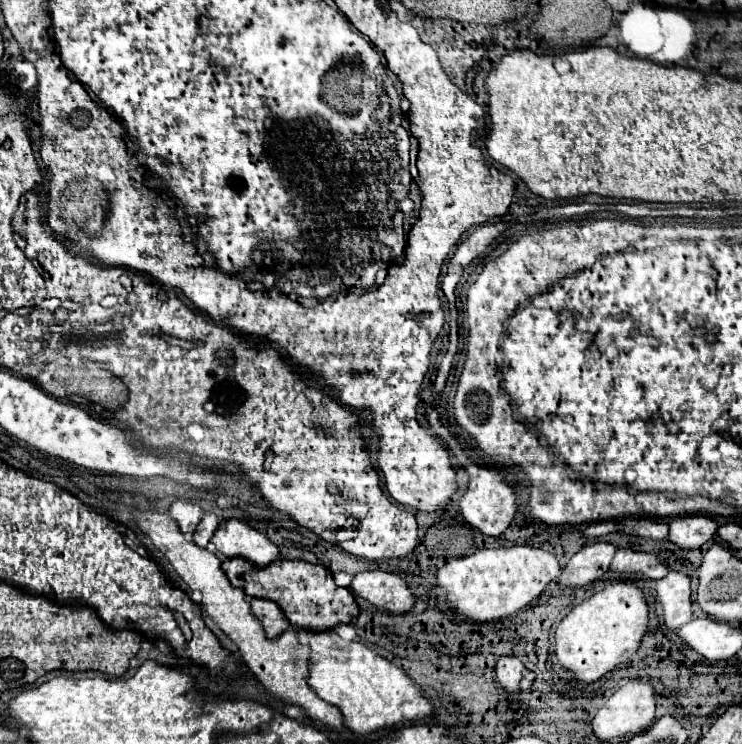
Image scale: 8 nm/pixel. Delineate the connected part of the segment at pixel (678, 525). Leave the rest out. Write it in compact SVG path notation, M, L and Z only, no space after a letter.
M706 515L676 517L670 521L666 539L680 549L698 549L716 533L716 527L716 521Z

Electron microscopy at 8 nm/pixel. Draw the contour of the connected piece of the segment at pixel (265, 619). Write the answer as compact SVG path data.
M252 599L250 607L252 607L252 613L256 615L256 619L262 623L264 633L266 633L268 639L278 637L280 633L284 633L290 627L288 619L284 617L284 613L280 611L280 607L274 601Z

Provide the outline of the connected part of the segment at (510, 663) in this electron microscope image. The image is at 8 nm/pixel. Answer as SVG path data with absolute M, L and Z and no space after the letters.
M500 657L496 663L496 679L506 693L516 693L522 679L524 663L516 657Z

